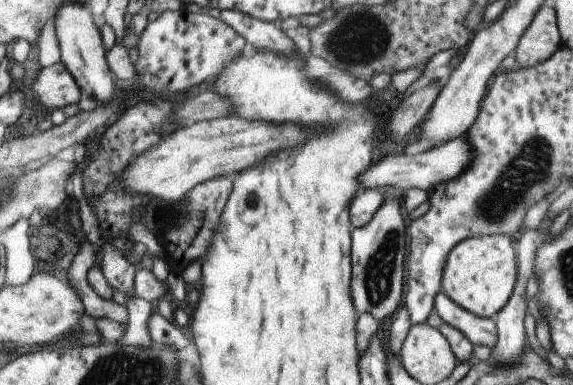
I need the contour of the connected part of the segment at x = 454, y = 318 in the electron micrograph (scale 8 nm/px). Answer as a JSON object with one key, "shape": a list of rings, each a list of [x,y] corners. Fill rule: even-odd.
{"shape":[[[444,291],[437,295],[435,309],[444,322],[457,327],[474,345],[487,345],[493,349],[497,344],[499,331],[495,319],[474,315]]]}

